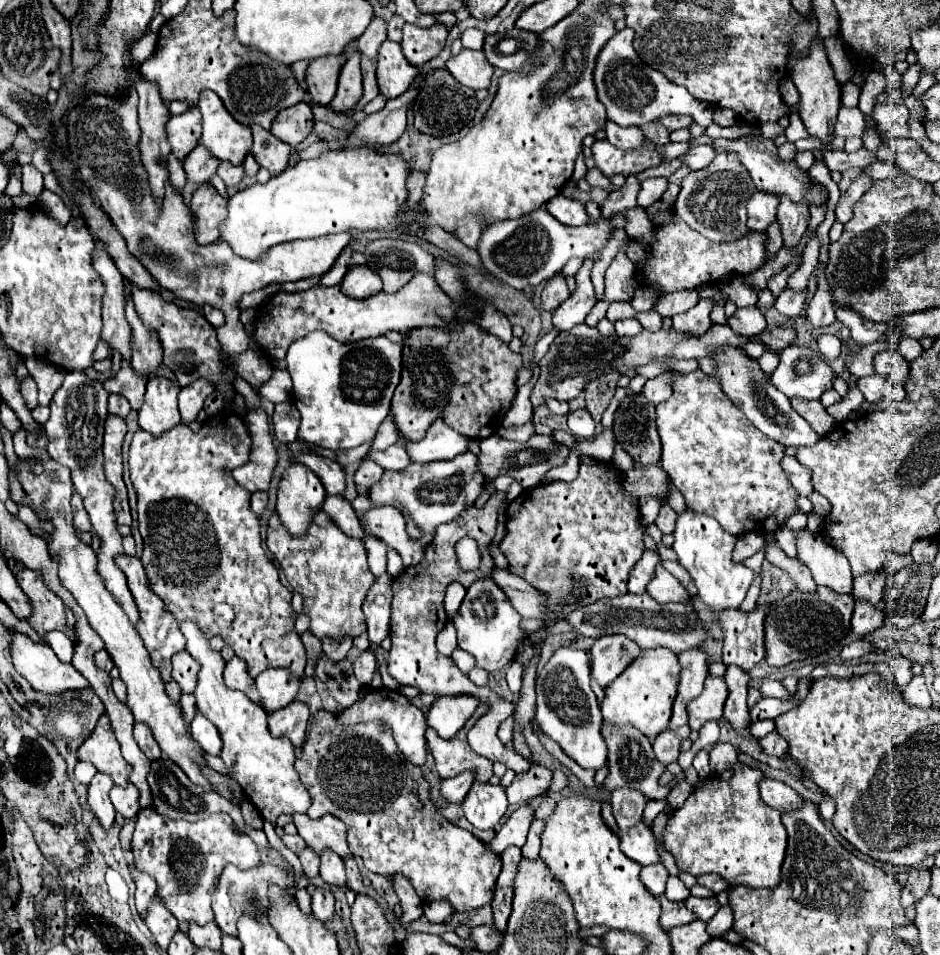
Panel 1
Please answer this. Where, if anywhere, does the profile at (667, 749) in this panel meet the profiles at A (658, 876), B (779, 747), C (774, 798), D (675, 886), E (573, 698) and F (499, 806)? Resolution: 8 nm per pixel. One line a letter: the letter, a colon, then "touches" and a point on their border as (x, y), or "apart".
A: apart
B: apart
C: apart
D: apart
E: apart
F: apart

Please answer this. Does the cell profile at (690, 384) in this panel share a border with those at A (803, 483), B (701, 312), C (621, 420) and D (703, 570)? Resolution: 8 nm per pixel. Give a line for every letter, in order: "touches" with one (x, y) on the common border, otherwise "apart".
A: touches (787, 477)
B: apart
C: touches (658, 433)
D: touches (713, 518)

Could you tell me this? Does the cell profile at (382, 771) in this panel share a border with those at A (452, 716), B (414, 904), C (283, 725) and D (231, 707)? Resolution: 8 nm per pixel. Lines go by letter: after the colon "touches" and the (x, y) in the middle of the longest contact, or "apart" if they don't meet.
A: apart
B: touches (411, 885)
C: touches (304, 740)
D: touches (301, 781)

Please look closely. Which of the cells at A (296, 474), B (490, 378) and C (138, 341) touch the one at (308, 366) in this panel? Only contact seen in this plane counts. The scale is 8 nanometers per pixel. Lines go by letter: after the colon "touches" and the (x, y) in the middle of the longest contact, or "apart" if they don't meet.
A: apart
B: touches (399, 379)
C: apart

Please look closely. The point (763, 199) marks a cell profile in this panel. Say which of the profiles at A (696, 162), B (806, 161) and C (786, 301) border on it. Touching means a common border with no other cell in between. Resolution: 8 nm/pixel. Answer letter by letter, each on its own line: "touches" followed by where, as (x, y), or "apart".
A: apart
B: apart
C: apart

